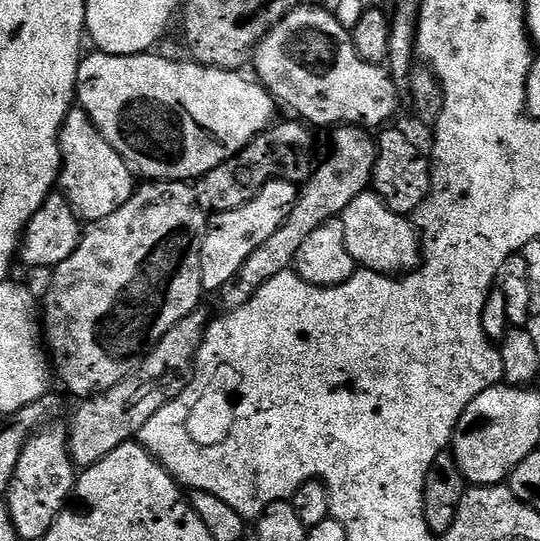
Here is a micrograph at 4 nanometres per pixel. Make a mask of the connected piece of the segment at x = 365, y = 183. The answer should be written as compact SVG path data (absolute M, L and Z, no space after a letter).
M339 125L333 130L334 142L330 145L330 158L319 164L311 172L310 177L298 190L298 198L292 207L288 219L269 239L264 239L252 255L240 267L238 276L225 286L227 306L238 309L252 299L254 292L268 279L287 272L296 259L296 251L300 251L300 243L312 235L319 227L337 218L356 195L367 192L371 188L374 176L374 160L378 157L376 141L369 137L365 128L356 125Z

